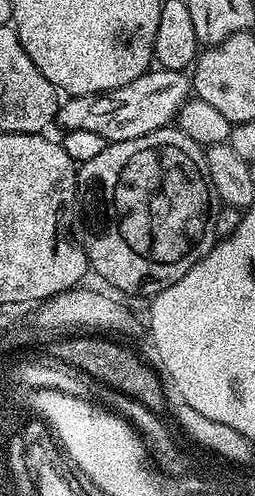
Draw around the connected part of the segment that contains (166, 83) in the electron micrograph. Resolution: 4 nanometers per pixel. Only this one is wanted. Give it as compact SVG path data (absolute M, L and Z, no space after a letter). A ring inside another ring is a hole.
M152 68L122 88L101 94L73 94L65 97L58 111L58 122L64 125L65 131L82 128L85 132L98 132L105 143L134 140L138 136L165 129L180 113L189 97L190 78L185 71Z

